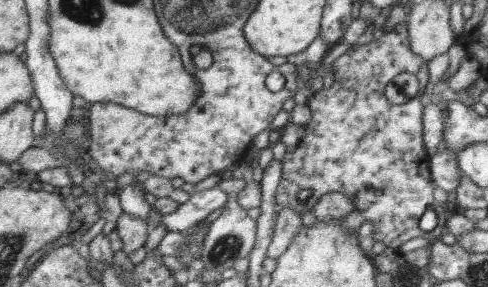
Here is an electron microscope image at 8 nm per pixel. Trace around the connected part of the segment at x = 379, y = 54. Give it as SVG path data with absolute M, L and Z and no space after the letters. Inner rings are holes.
M397 25L393 31L389 31L389 33L385 34L383 37L379 37L374 43L371 42L367 45L352 44L351 48L346 53L343 53L339 59L335 59L335 62L332 65L334 68L334 84L332 84L329 89L323 88L322 90L315 92L313 97L311 96L311 99L308 101L309 109L311 109L311 121L304 126L305 136L303 136L301 141L296 145L297 148L292 152L287 152L281 160L282 176L276 191L276 201L278 201L278 204L281 207L292 207L300 216L302 216L306 211L313 211L314 205L321 199L322 195L339 191L339 193L343 193L343 195L353 203L354 210L360 211L366 221L373 223L373 237L375 242L385 243L386 247L397 249L402 243L405 243L414 237L422 237L428 243L432 242L434 239L440 239L440 236L446 232L446 223L451 209L449 209L446 204L437 202L433 196L434 184L432 183L430 174L430 155L425 149L422 138L424 105L420 102L420 93L403 104L393 104L389 102L384 94L384 89L387 83L392 81L393 77L399 75L399 73L413 73L419 80L421 87L424 87L430 78L428 63L422 58L419 58L419 55L411 52L408 37L408 25ZM301 189L309 189L309 191L311 191L311 196L307 198L305 204L297 199L297 193L299 193ZM427 209L433 209L438 215L437 226L429 232L425 232L419 228L419 219L421 219L421 216Z

